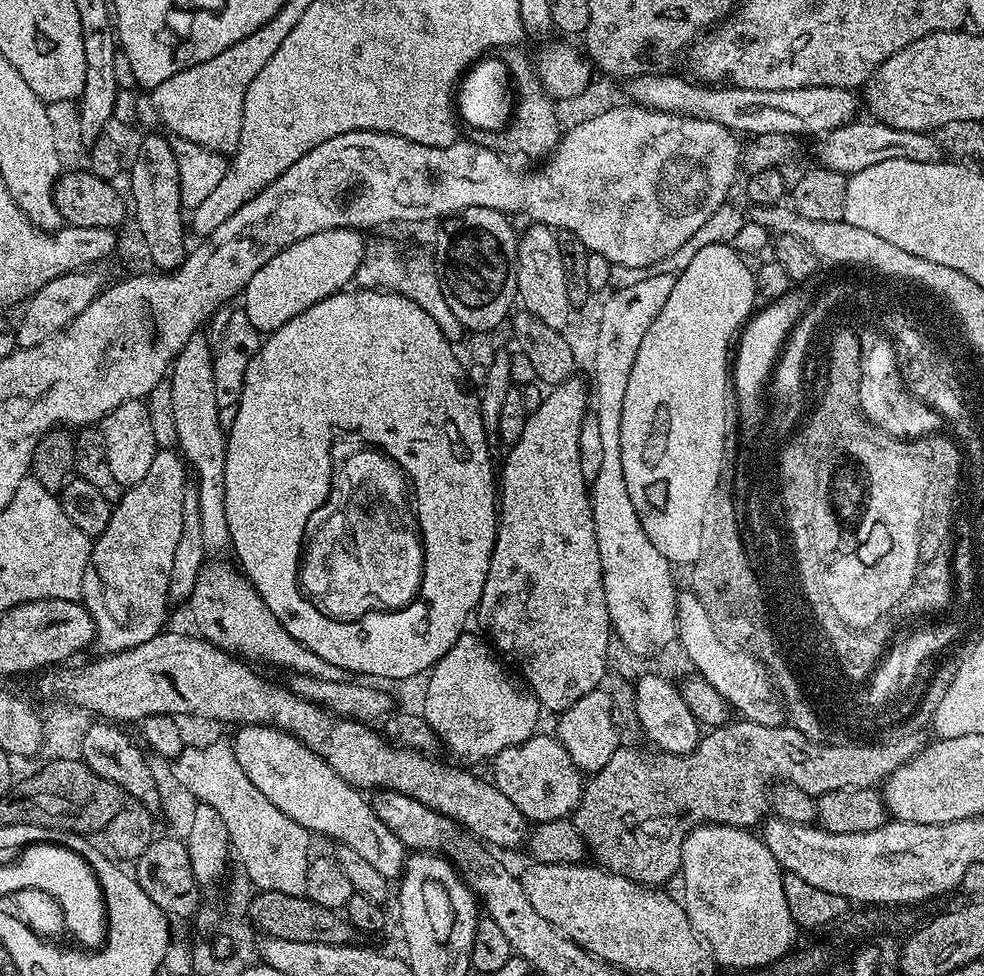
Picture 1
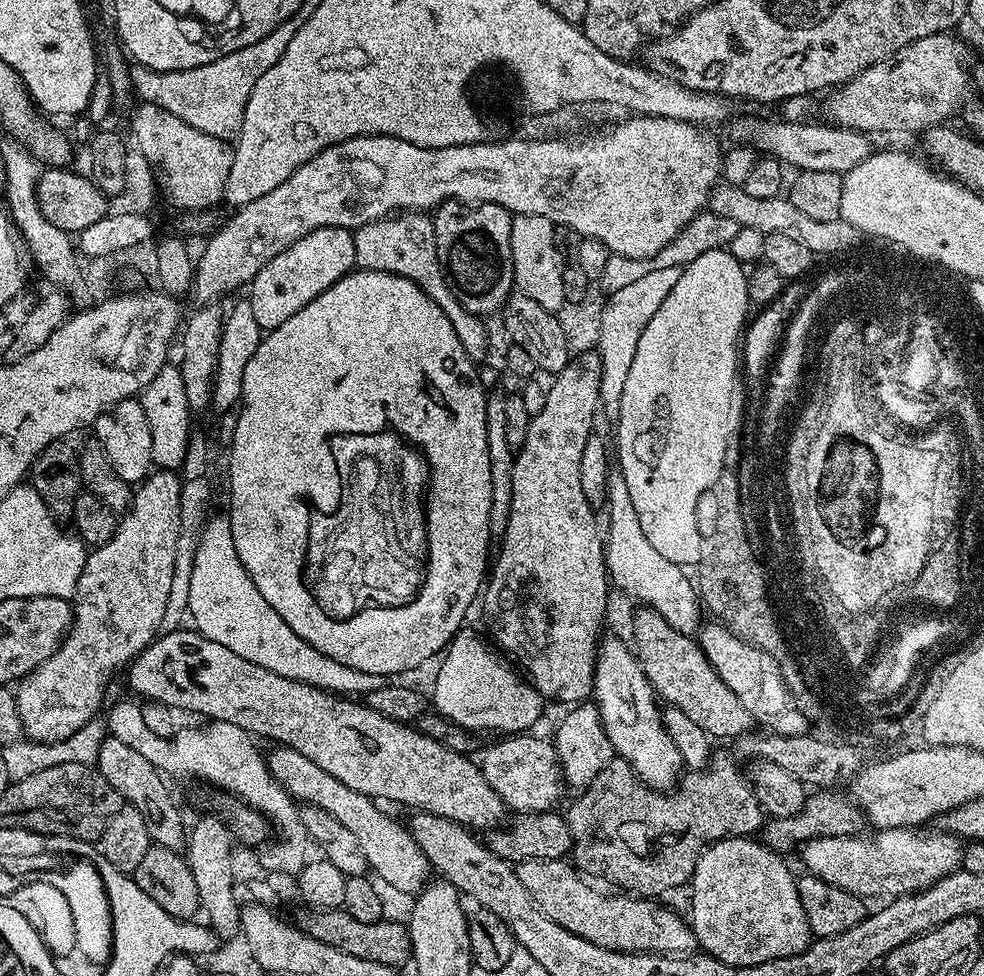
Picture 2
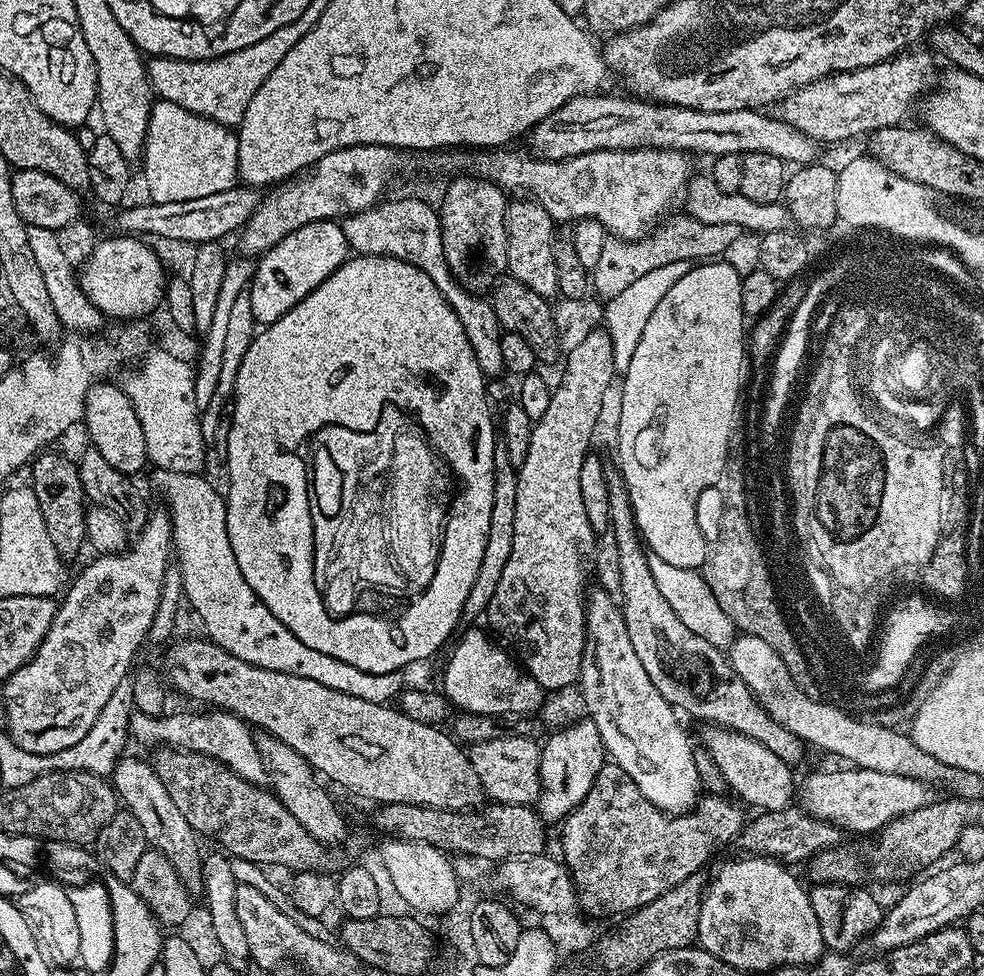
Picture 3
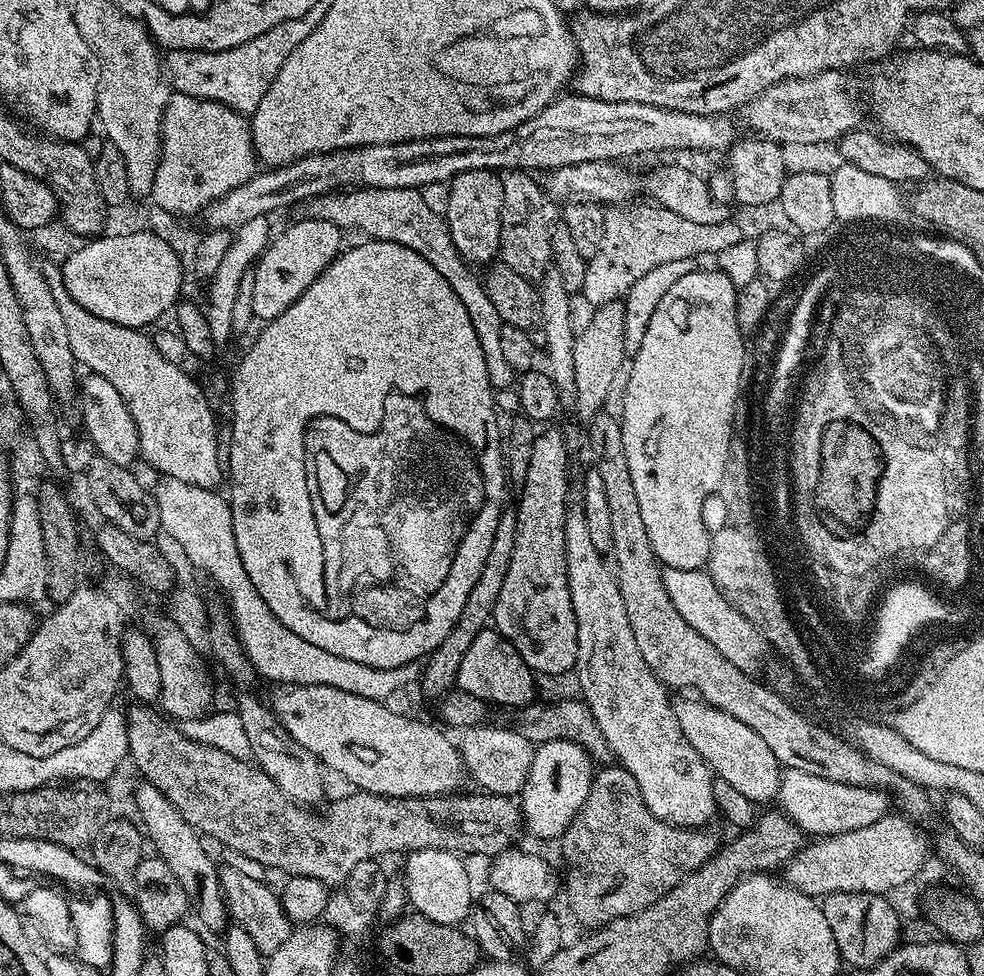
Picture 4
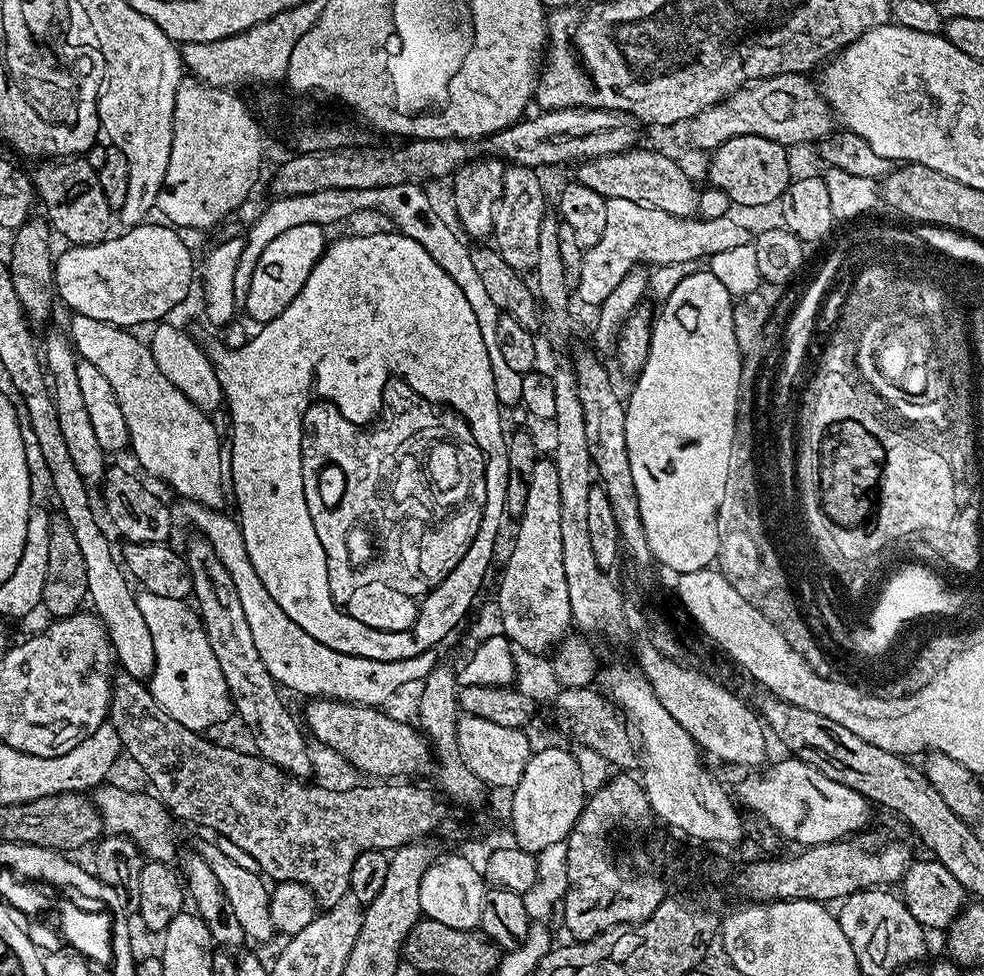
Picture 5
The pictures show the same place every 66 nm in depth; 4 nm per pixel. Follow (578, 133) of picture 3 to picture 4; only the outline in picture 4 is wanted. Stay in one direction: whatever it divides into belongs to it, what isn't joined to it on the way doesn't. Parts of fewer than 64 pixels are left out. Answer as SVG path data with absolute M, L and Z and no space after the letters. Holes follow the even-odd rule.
M564 94L559 98L546 105L541 112L534 114L534 118L530 118L526 122L522 122L522 126L514 126L514 130L506 130L502 134L494 134L493 136L467 136L466 134L458 134L457 136L435 136L429 140L407 140L406 142L398 142L397 144L368 144L364 148L355 149L356 156L356 188L415 188L417 190L428 190L431 184L447 185L458 174L466 174L466 170L519 170L529 174L551 173L554 168L562 166L574 166L582 162L596 162L598 160L610 160L613 162L624 162L627 156L644 156L647 152L668 152L671 148L689 148L692 152L720 152L732 147L738 139L736 128L731 124L727 115L719 116L703 116L702 114L686 114L685 112L675 112L674 110L666 110L656 106L646 106L642 102L606 102L598 98L586 98L585 96L577 96L575 94Z

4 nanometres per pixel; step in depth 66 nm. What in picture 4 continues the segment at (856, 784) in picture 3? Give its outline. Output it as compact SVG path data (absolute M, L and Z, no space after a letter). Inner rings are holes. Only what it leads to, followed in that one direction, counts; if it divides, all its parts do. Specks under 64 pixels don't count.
M792 768L780 777L779 811L812 838L846 834L846 830L862 830L862 826L870 826L870 822L878 822L878 818L889 815L888 804L890 806L889 793L879 788L843 784Z

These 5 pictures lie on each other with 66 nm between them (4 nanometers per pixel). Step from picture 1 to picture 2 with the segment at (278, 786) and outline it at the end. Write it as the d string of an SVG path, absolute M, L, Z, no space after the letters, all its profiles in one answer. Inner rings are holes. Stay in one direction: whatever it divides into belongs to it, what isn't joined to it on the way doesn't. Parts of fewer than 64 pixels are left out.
M283 746L273 747L273 752L267 753L268 772L282 784L289 796L305 805L315 805L334 818L342 822L347 830L358 838L362 853L368 859L369 869L377 872L386 883L400 892L419 893L425 884L429 883L430 865L428 859L422 854L418 842L414 842L412 833L403 823L391 820L383 812L381 805L371 796L358 794L358 790L350 790L350 786L342 786L334 774L326 774L322 766L314 766L310 758L298 754L298 750Z

